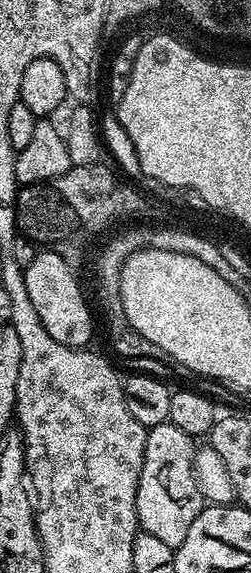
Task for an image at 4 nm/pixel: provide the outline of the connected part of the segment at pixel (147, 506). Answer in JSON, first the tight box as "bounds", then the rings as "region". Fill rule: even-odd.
{"bounds":[136,421,204,547],"region":[[[170,421],[149,427],[146,431],[140,480],[136,488],[136,512],[141,532],[152,532],[163,544],[178,547],[184,544],[192,520],[200,516],[204,499],[194,475],[195,439]]]}

